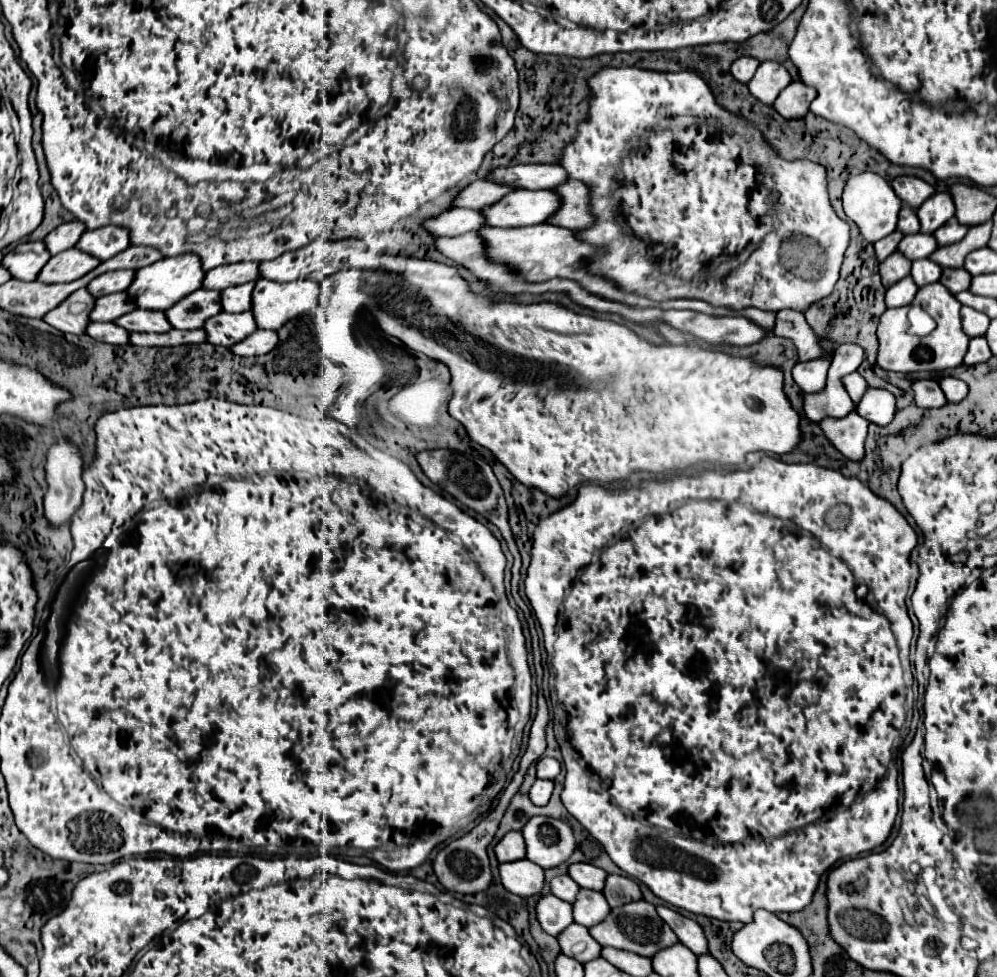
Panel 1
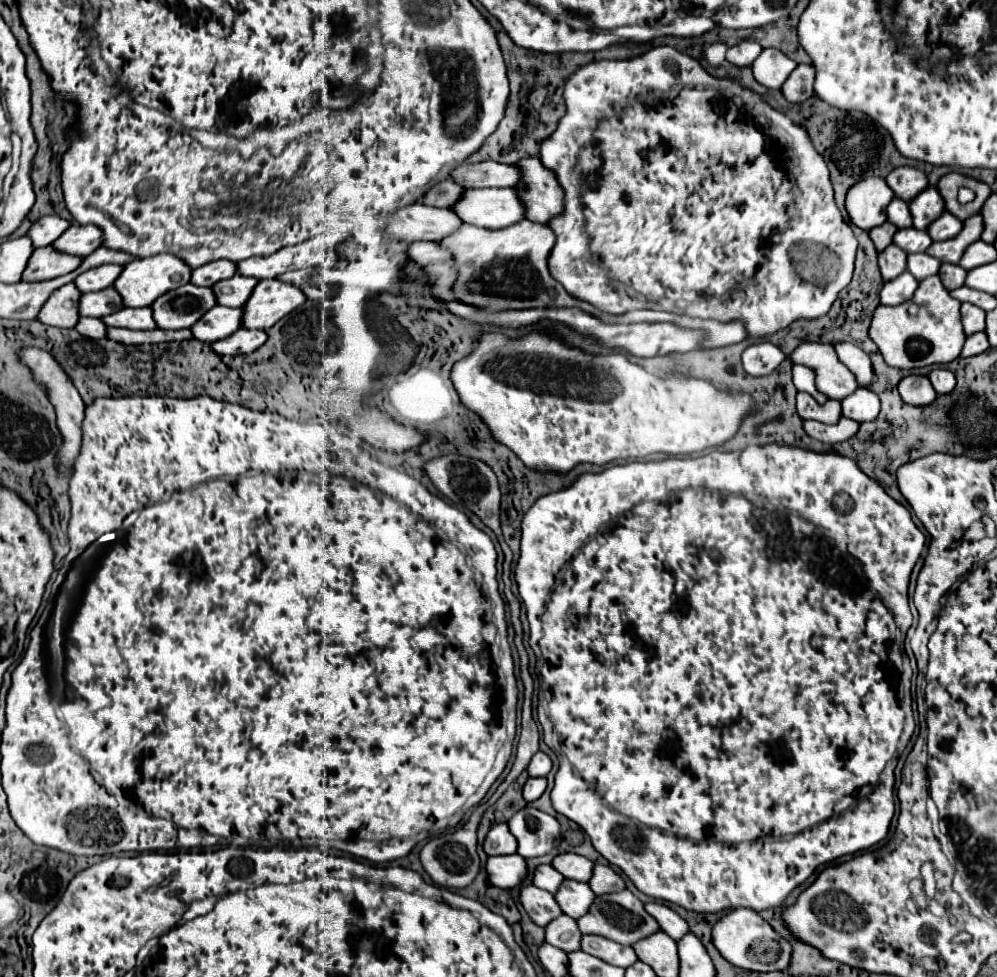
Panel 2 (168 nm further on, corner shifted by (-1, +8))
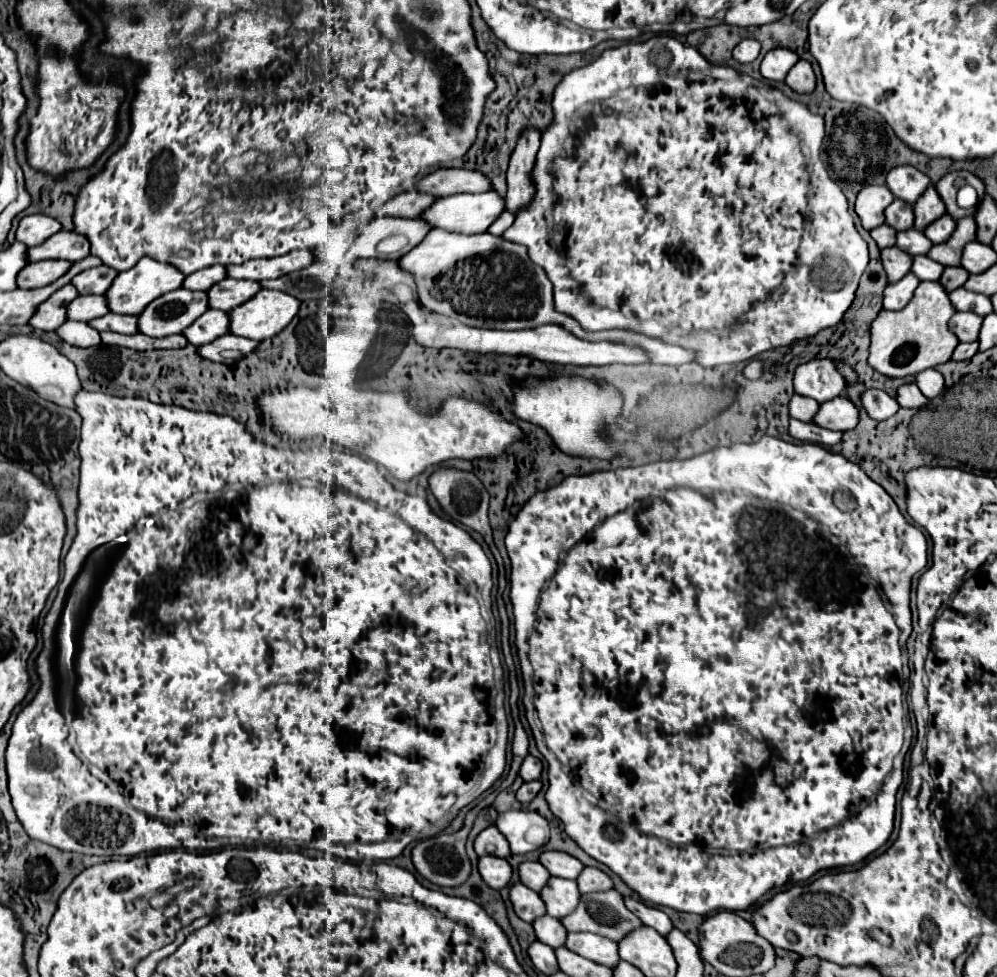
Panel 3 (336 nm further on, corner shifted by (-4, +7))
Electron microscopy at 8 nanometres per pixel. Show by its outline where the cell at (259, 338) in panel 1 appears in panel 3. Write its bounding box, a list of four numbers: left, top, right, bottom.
[198,335,260,365]

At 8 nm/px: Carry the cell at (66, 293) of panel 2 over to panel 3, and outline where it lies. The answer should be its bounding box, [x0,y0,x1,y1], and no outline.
[30,283,78,331]

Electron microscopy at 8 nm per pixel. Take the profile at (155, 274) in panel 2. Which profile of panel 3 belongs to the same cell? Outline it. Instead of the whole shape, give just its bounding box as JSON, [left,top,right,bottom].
[106,257,184,315]

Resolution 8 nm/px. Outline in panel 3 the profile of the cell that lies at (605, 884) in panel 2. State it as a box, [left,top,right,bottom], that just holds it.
[576,867,614,893]

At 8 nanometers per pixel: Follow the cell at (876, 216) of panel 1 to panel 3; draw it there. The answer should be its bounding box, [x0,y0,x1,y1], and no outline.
[854,185,894,231]

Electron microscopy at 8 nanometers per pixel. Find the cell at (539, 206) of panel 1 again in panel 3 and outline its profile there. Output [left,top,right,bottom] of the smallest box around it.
[420,191,506,233]

